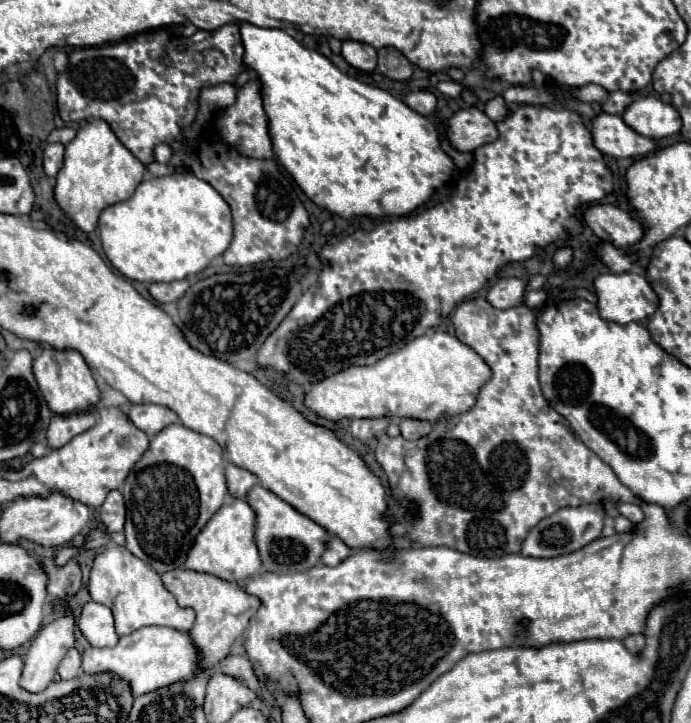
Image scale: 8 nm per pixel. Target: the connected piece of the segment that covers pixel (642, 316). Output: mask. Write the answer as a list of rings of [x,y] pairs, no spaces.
[[[605,273],[595,279],[595,289],[597,289],[597,297],[599,297],[599,303],[597,303],[599,313],[607,321],[645,323],[647,317],[651,317],[651,313],[655,313],[655,309],[659,307],[659,297],[651,289],[651,283],[647,281],[647,277],[643,273],[619,273],[619,275]]]

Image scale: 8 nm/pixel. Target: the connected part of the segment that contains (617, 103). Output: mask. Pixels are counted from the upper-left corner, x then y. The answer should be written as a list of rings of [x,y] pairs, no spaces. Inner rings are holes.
[[[613,91],[607,101],[603,103],[603,111],[605,113],[615,113],[615,115],[621,115],[625,111],[625,107],[633,101],[633,95],[631,93],[625,93],[625,91]]]

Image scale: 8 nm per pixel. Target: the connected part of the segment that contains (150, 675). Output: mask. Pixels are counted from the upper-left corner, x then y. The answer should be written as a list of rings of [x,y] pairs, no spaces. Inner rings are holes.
[[[143,627],[131,635],[119,639],[115,647],[89,647],[83,651],[85,673],[111,673],[113,677],[125,679],[131,685],[133,697],[151,693],[159,687],[167,687],[175,681],[189,679],[197,673],[197,649],[183,631],[169,627]]]

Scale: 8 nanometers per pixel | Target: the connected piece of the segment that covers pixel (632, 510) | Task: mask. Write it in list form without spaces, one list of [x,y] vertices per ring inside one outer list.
[[[619,501],[619,503],[617,503],[617,509],[619,509],[619,513],[621,513],[623,517],[631,519],[631,523],[633,523],[633,525],[639,525],[639,523],[641,523],[641,513],[643,513],[643,511],[641,511],[641,507],[639,507],[639,505]]]

